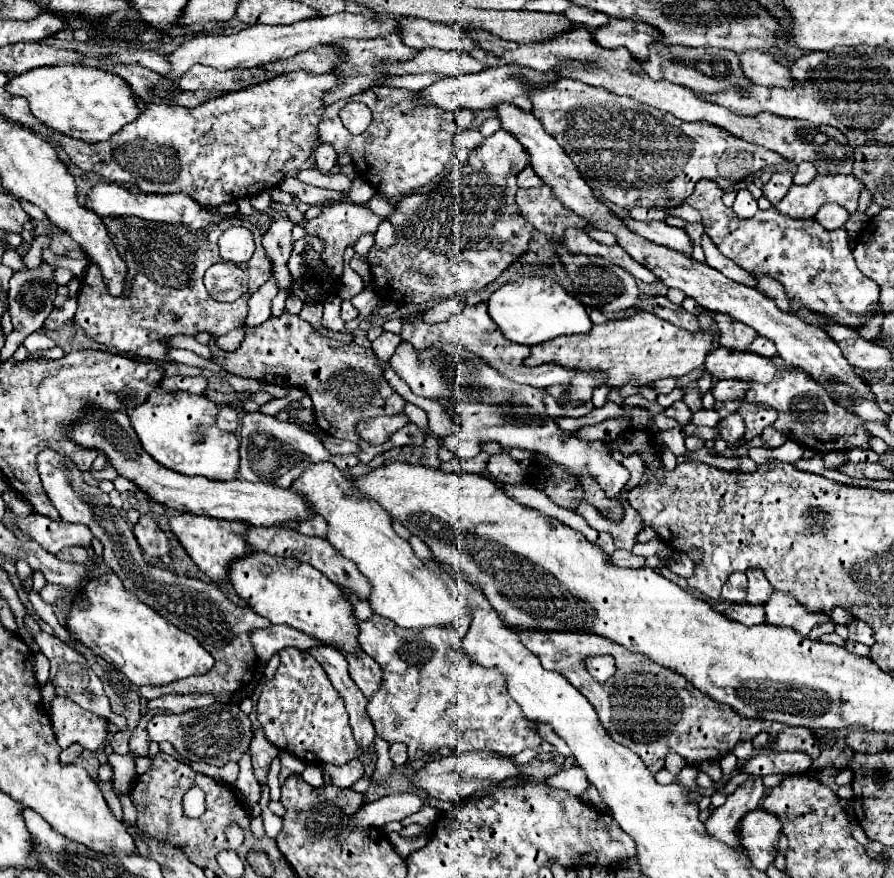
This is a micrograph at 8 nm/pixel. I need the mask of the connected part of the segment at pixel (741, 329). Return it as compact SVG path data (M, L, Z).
M711 314L709 316L715 320L715 324L719 326L721 332L721 344L727 348L737 348L737 350L747 350L753 342L753 338L757 336L753 332L753 328L747 328L745 324L741 324L739 320L727 316L727 314Z

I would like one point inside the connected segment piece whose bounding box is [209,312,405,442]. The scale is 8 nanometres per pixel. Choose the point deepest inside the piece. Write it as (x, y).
(343, 381)

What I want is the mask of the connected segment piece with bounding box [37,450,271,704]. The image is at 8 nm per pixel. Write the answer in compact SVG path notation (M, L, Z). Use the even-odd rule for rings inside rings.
M47 450L47 452L39 454L37 466L39 466L39 476L43 482L43 488L45 488L47 496L51 498L53 506L57 508L57 512L61 514L61 518L65 522L77 522L77 524L87 526L93 532L93 536L99 538L99 542L103 544L103 560L121 578L123 586L131 594L135 594L143 604L147 604L157 614L161 614L169 624L173 624L179 630L197 638L199 644L215 658L213 668L203 676L195 676L191 680L179 680L175 684L167 684L161 688L143 686L143 688L139 688L139 694L145 700L151 700L151 698L163 696L163 694L195 694L195 692L199 692L199 694L215 694L221 704L229 704L231 694L237 690L243 690L253 678L257 656L255 656L249 634L257 628L271 626L271 622L267 618L251 612L251 608L247 608L247 606L233 604L215 584L205 584L195 578L177 576L175 572L171 572L167 568L151 566L145 560L145 556L133 536L131 524L125 518L121 518L121 514L111 506L109 494L105 494L97 486L85 484L83 474L75 468L75 464L67 456Z

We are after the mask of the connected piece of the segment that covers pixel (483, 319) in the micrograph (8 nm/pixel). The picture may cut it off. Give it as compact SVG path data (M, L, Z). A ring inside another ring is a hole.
M477 304L475 308L463 308L461 312L453 314L449 320L445 322L439 322L439 324L427 324L419 318L419 312L413 312L413 314L407 314L405 318L401 318L403 322L403 328L401 328L401 340L403 342L409 342L413 344L413 348L417 352L425 350L425 348L431 348L431 346L437 346L437 344L457 344L461 346L463 350L469 350L473 352L475 356L479 356L487 366L495 368L501 376L517 382L517 384L527 384L527 386L533 386L533 388L547 388L547 386L553 386L553 384L567 384L567 380L571 380L571 376L575 376L575 372L567 372L567 368L555 368L553 364L543 364L539 368L527 368L521 358L513 358L505 352L509 352L509 340L499 332L497 324L491 320L489 312L487 312L487 304Z

